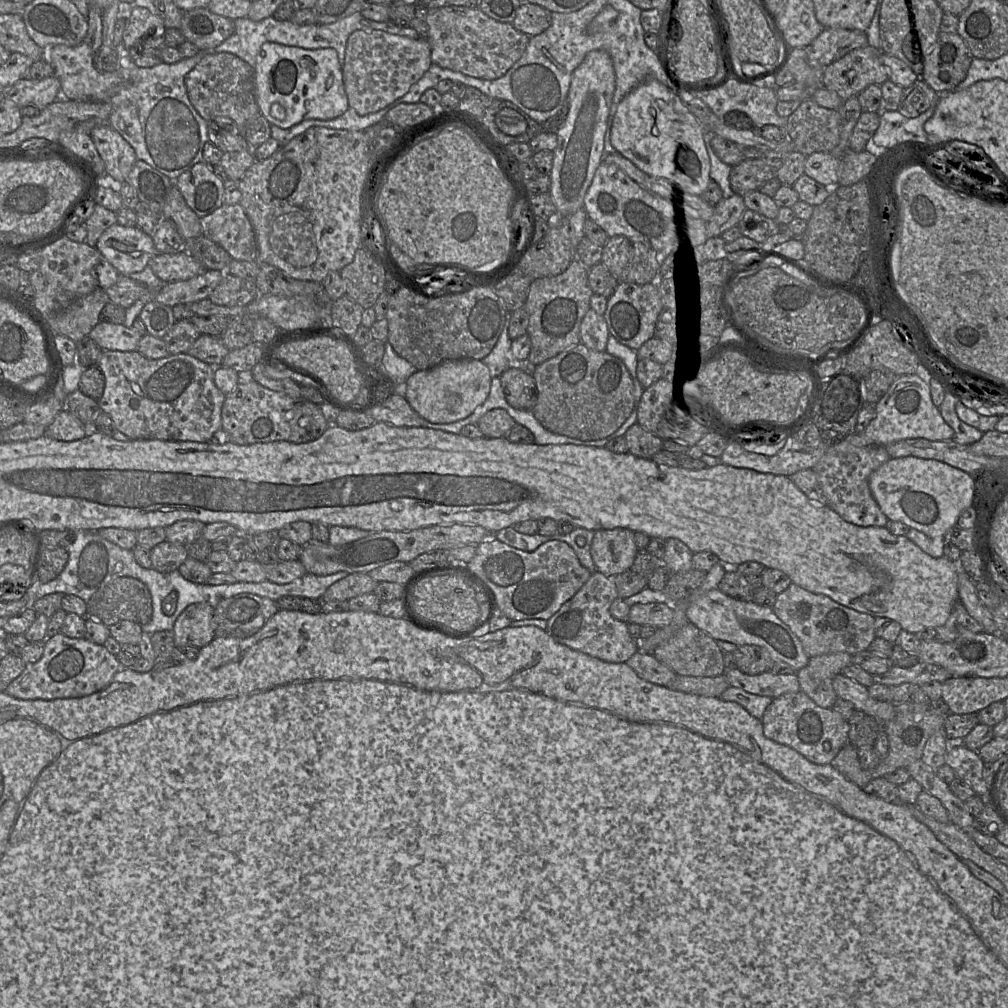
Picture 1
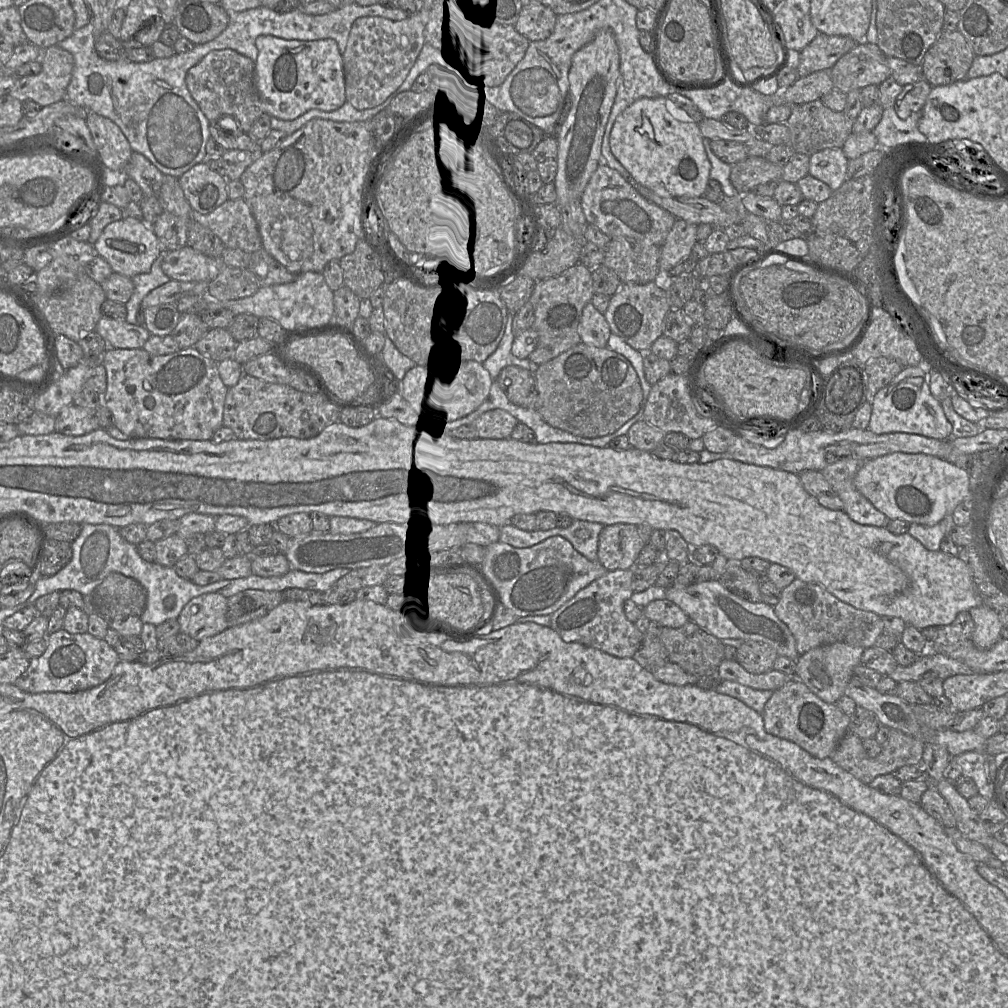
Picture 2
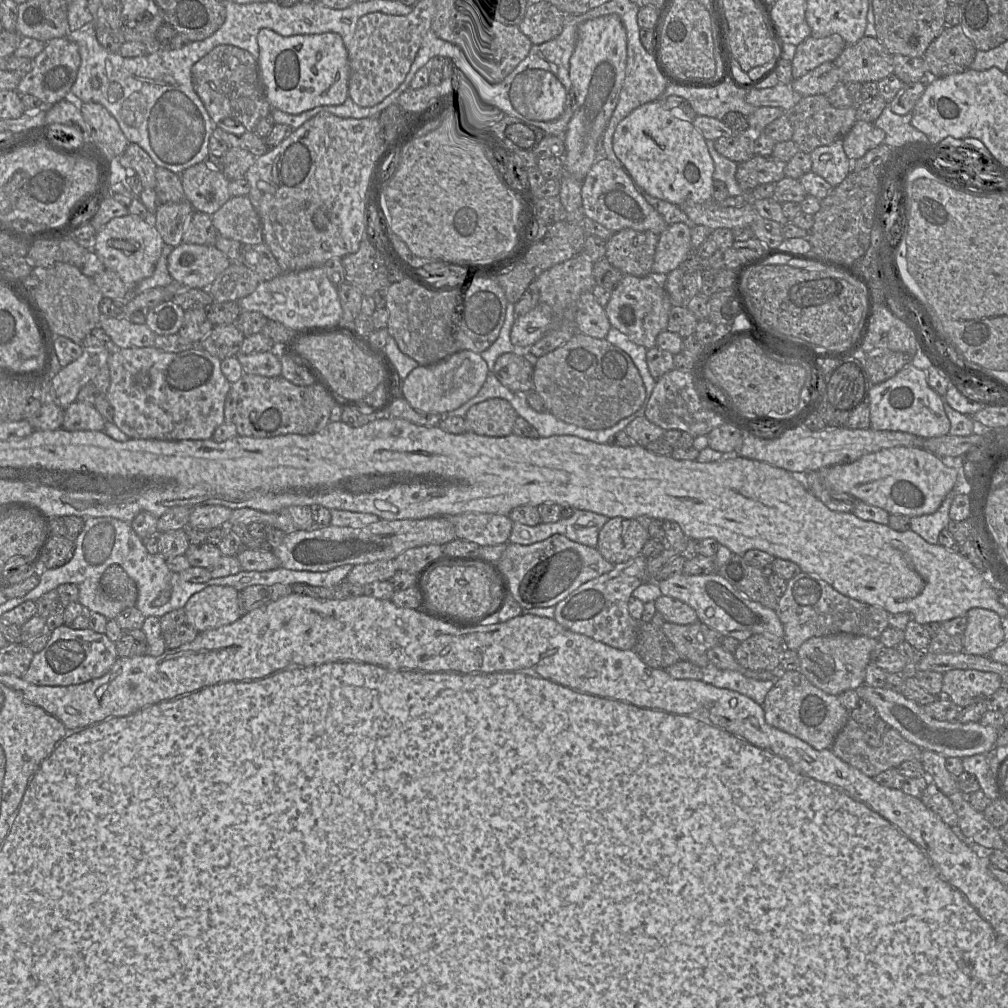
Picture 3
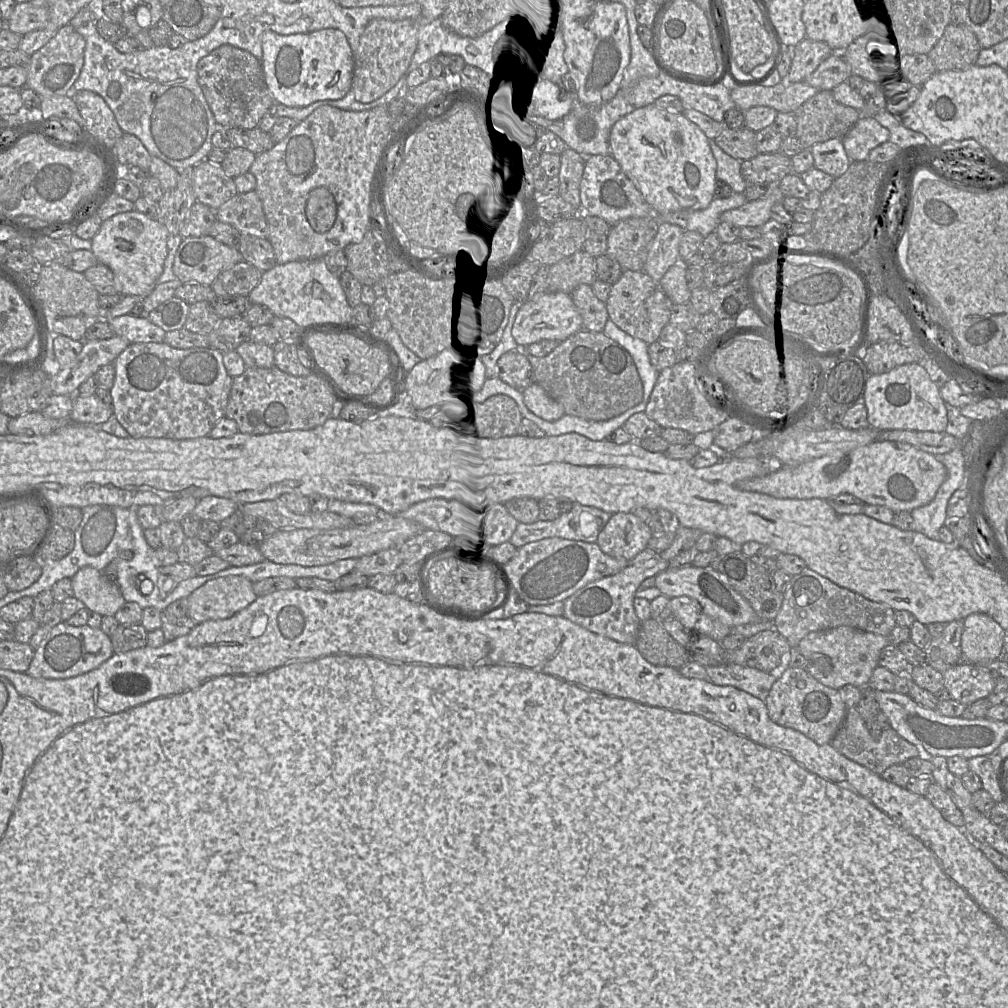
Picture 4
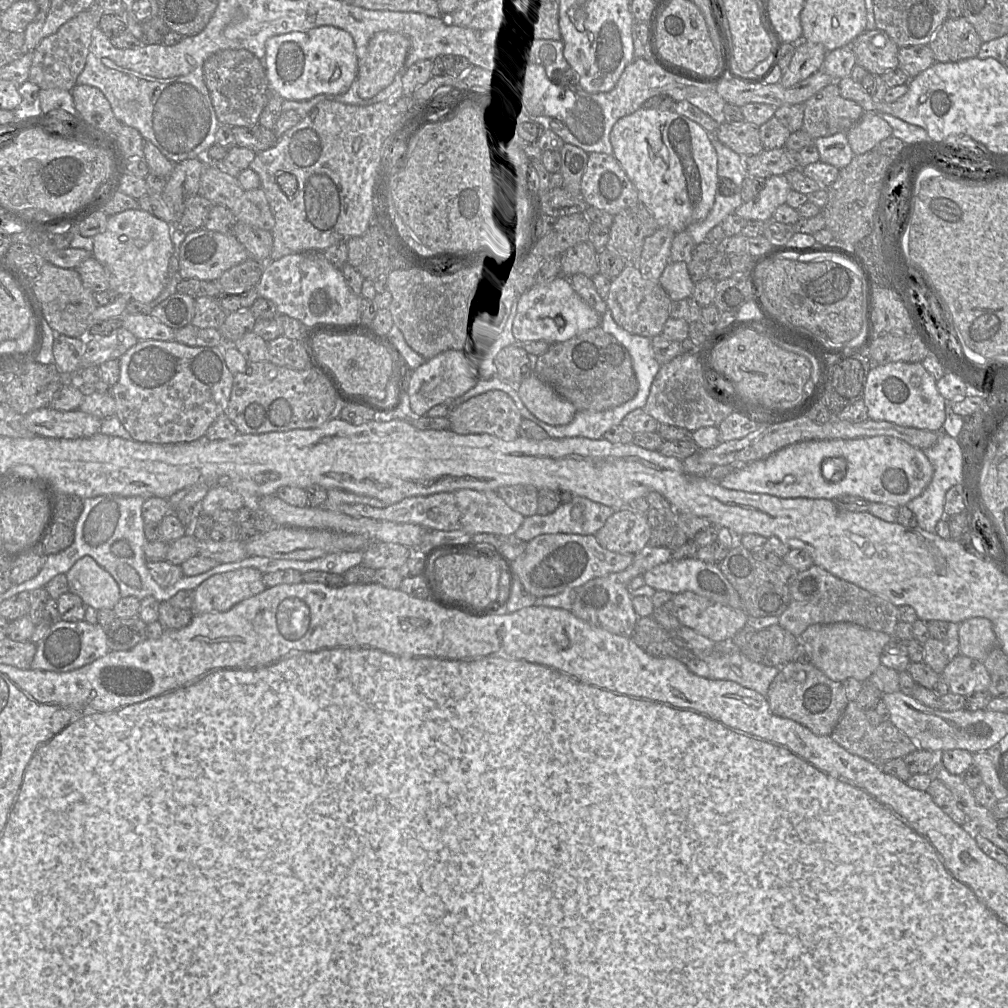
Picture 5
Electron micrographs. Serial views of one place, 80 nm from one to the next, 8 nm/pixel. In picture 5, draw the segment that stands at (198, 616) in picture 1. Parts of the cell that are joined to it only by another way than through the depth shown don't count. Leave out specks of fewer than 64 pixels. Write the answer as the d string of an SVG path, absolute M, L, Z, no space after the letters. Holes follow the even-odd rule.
M241 568L214 574L194 590L191 609L193 617L228 611L239 602L265 589L263 574L256 568Z

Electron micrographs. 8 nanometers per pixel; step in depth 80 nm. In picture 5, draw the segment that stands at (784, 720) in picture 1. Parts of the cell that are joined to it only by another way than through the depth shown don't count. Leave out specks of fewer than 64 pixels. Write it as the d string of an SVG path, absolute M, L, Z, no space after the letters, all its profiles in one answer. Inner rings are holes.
M796 661L780 667L779 673L770 684L766 698L771 713L791 719L818 736L827 736L833 732L849 702L842 682L829 679L810 662Z

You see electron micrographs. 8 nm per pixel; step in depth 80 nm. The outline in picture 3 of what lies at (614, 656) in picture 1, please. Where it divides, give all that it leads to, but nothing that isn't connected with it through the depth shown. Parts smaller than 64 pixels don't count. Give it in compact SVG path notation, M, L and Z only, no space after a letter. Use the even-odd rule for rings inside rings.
M639 554L636 557L616 564L615 567L597 578L582 584L577 590L555 606L554 619L567 630L588 636L596 641L620 650L634 649L638 638L639 621L629 613L628 602L633 591L646 582L647 558Z

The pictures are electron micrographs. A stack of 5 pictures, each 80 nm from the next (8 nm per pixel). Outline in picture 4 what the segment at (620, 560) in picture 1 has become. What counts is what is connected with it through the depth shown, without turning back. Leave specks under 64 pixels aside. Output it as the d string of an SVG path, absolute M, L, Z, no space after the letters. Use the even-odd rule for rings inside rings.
M632 512L611 514L596 543L607 555L630 561L643 551L651 538L649 525Z

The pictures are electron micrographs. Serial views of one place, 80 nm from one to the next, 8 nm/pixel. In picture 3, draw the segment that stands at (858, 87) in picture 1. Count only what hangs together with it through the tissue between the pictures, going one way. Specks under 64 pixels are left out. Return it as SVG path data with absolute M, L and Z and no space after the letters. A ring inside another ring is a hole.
M868 36L847 45L834 63L845 84L879 82L894 74L893 55L877 38Z

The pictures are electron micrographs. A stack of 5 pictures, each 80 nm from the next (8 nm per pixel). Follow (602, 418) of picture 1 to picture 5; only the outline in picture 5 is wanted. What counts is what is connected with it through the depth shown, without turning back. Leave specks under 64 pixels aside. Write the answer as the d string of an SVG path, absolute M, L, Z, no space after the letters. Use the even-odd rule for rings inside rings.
M601 326L574 337L550 344L533 362L533 372L557 394L574 405L577 411L604 411L631 400L637 393L632 359L628 350Z

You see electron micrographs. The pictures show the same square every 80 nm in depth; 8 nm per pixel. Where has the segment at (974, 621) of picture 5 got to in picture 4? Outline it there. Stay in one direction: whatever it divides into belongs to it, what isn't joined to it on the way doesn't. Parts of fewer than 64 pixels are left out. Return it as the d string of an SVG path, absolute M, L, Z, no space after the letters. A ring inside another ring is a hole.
M972 613L963 621L962 660L984 666L1002 658L1005 631L991 616Z

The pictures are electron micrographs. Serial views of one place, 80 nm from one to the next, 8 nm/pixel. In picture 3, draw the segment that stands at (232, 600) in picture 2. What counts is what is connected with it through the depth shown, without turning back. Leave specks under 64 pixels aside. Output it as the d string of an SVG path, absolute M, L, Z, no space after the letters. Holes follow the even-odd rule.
M253 585L239 592L242 616L252 610L264 607L292 593L291 585Z

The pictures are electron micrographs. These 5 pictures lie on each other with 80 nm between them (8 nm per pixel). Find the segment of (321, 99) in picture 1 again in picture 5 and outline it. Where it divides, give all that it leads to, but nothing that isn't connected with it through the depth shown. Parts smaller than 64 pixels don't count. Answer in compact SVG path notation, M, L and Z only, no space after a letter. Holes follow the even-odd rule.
M333 26L277 35L266 41L264 67L270 88L285 100L308 100L319 94L343 94L358 74L352 36Z

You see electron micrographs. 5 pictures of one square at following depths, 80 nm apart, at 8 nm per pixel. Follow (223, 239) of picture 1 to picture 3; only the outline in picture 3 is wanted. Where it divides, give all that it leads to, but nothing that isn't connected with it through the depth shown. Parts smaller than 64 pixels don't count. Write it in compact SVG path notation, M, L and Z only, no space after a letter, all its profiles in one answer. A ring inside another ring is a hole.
M248 195L232 196L211 217L221 236L243 245L264 242L261 219Z

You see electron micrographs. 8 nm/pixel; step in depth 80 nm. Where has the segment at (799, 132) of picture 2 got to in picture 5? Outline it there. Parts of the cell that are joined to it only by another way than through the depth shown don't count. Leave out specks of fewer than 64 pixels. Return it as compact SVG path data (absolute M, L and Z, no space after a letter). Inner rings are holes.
M833 82L804 102L802 130L812 139L847 133L862 117L863 108L841 96L837 82Z

